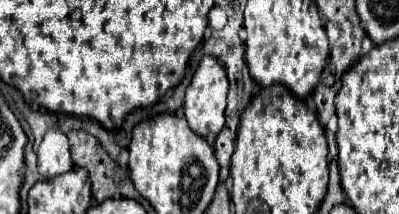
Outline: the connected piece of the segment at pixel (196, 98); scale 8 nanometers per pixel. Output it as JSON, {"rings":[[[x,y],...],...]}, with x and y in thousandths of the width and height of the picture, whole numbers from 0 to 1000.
{"rings":[[[509,262],[499,318],[484,346],[484,374],[469,411],[464,439],[464,551],[479,589],[484,617],[494,617],[509,645],[534,645],[554,617],[554,598],[564,589],[564,495],[569,495],[569,430],[574,430],[574,374],[569,374],[569,336],[564,308],[534,271],[534,262]]]}

